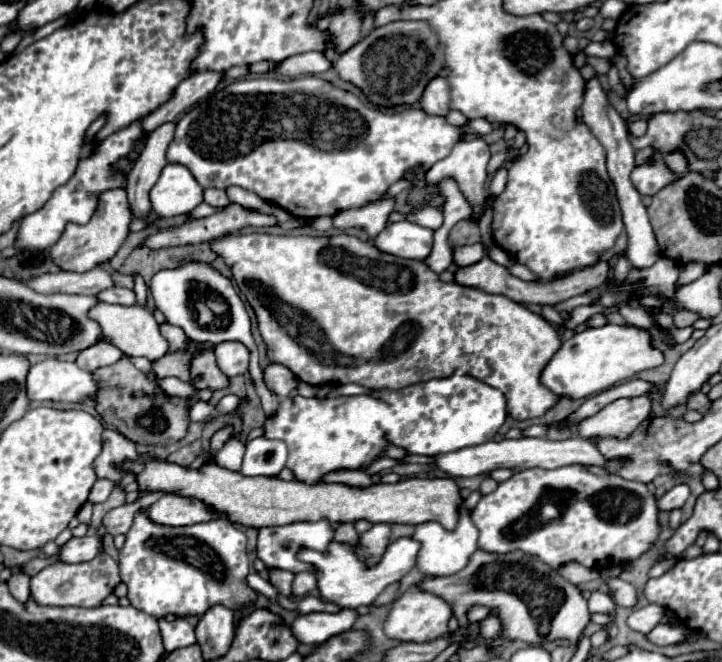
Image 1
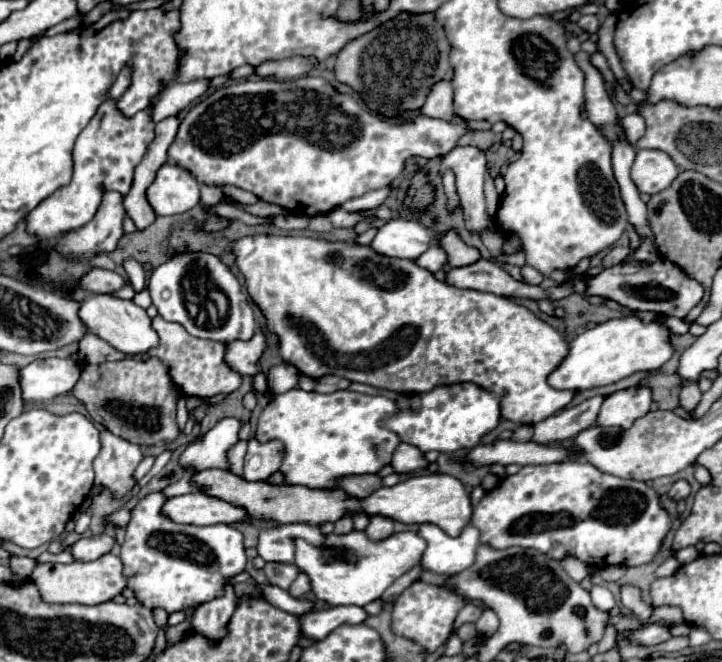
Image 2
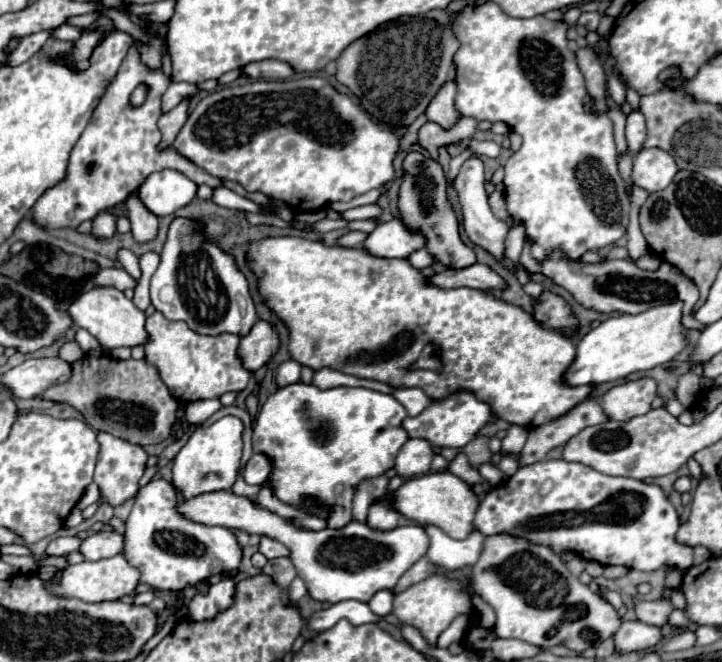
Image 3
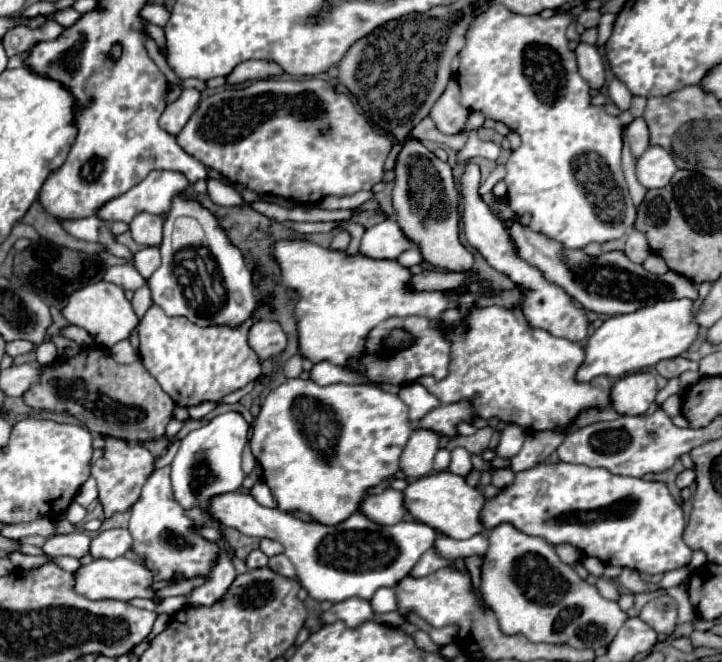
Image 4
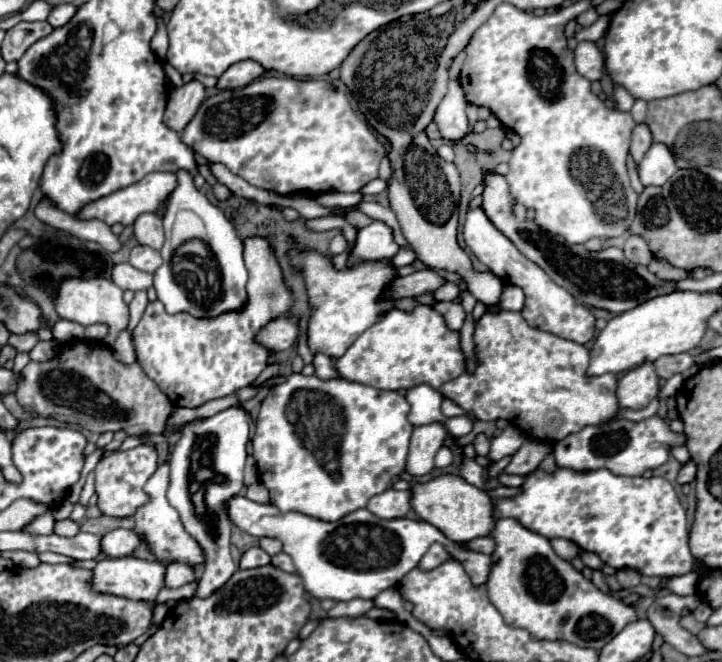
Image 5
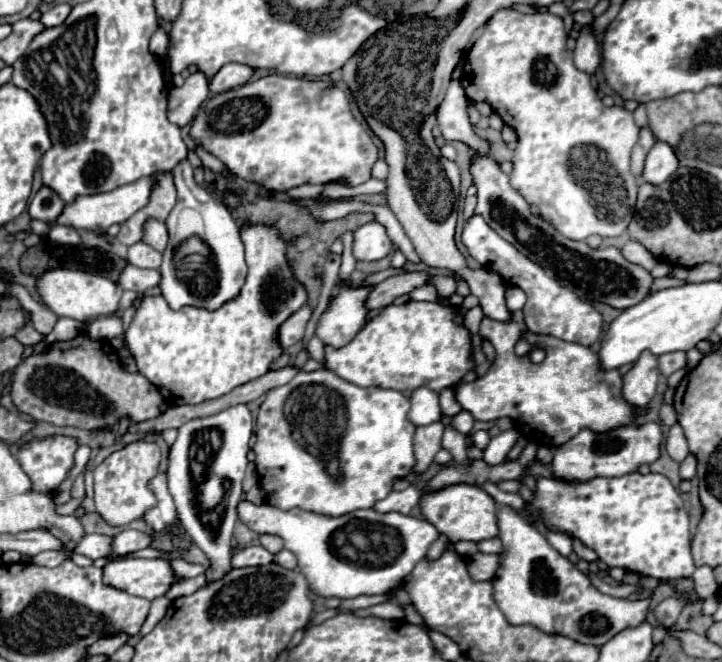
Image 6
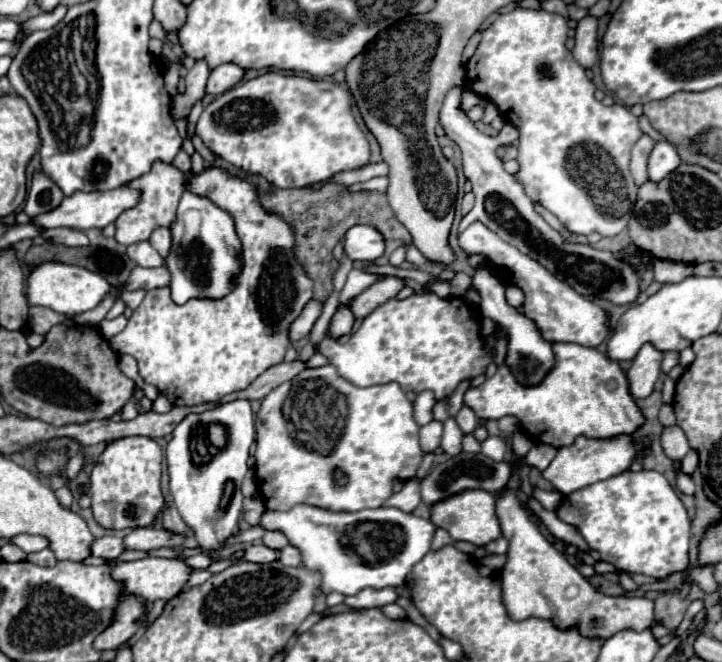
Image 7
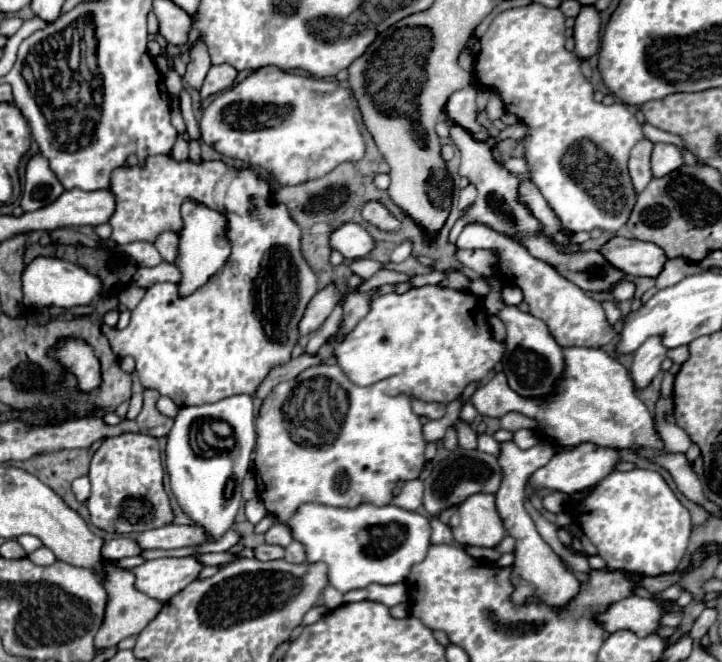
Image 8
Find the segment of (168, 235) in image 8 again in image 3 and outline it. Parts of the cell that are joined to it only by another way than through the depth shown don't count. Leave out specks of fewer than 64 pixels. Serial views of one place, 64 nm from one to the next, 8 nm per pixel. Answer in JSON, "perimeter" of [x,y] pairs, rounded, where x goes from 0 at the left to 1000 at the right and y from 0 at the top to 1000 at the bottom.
{"perimeter":[[[188,290],[175,302],[177,308],[177,329],[183,338],[183,356],[188,366],[211,366],[219,356],[222,332],[208,317],[199,314],[199,308],[191,302]]]}

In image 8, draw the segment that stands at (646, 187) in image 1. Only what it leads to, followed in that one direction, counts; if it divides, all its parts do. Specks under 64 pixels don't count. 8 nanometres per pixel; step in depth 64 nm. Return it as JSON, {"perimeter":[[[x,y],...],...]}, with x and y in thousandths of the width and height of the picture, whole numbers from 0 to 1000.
{"perimeter":[[[906,218],[903,227],[903,263],[909,269],[939,257],[947,248],[942,227],[934,218]]]}

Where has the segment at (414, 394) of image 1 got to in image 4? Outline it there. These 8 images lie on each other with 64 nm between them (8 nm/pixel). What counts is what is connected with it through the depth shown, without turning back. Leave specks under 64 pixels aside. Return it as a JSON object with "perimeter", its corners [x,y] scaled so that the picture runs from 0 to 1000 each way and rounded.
{"perimeter":[[[632,607],[632,610],[612,610],[609,616],[598,619],[593,628],[587,628],[576,647],[598,647],[609,656],[632,659],[632,640],[634,637],[651,637],[657,628],[657,616],[648,607]]]}

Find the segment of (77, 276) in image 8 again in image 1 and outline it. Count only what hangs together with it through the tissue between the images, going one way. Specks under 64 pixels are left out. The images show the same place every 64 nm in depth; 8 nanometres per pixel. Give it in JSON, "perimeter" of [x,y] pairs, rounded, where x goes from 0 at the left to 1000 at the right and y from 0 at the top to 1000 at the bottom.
{"perimeter":[[[133,456],[125,468],[122,477],[136,486],[144,514],[155,517],[161,526],[166,526],[175,538],[202,538],[205,544],[224,541],[233,529],[233,517],[224,511],[219,498],[219,486],[208,474],[205,465],[199,462],[169,462],[169,459],[150,459],[150,456]]]}

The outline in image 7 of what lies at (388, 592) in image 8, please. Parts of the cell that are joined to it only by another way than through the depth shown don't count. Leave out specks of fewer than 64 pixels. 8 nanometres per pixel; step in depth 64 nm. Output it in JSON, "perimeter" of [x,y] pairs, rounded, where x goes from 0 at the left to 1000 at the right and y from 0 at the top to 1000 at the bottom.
{"perimeter":[[[504,888],[493,900],[479,900],[476,912],[485,918],[518,918],[521,915],[521,888]]]}

